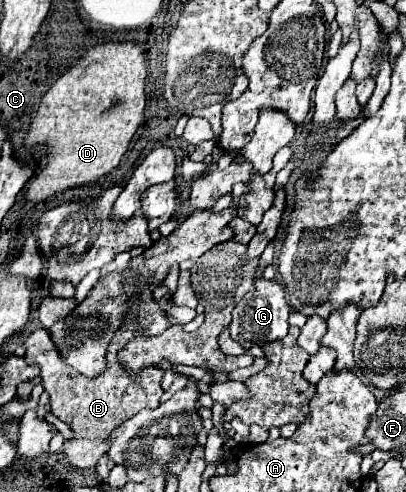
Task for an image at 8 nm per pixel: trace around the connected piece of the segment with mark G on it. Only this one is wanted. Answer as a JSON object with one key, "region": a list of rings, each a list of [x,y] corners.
{"region":[[[256,279],[254,291],[246,301],[240,301],[234,307],[232,313],[232,323],[228,325],[230,337],[238,341],[244,349],[250,349],[254,345],[266,345],[270,341],[278,341],[286,337],[288,333],[288,315],[290,315],[290,305],[286,301],[286,293],[280,283],[276,281],[266,281],[266,279]]]}

